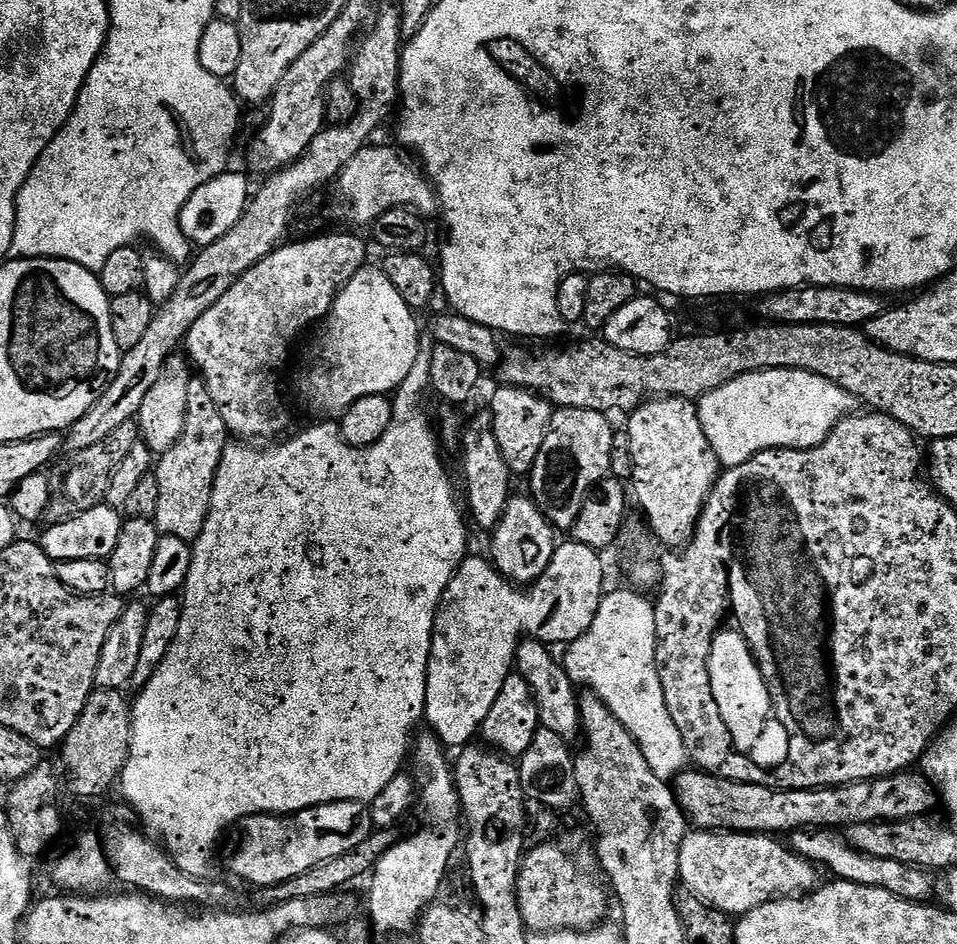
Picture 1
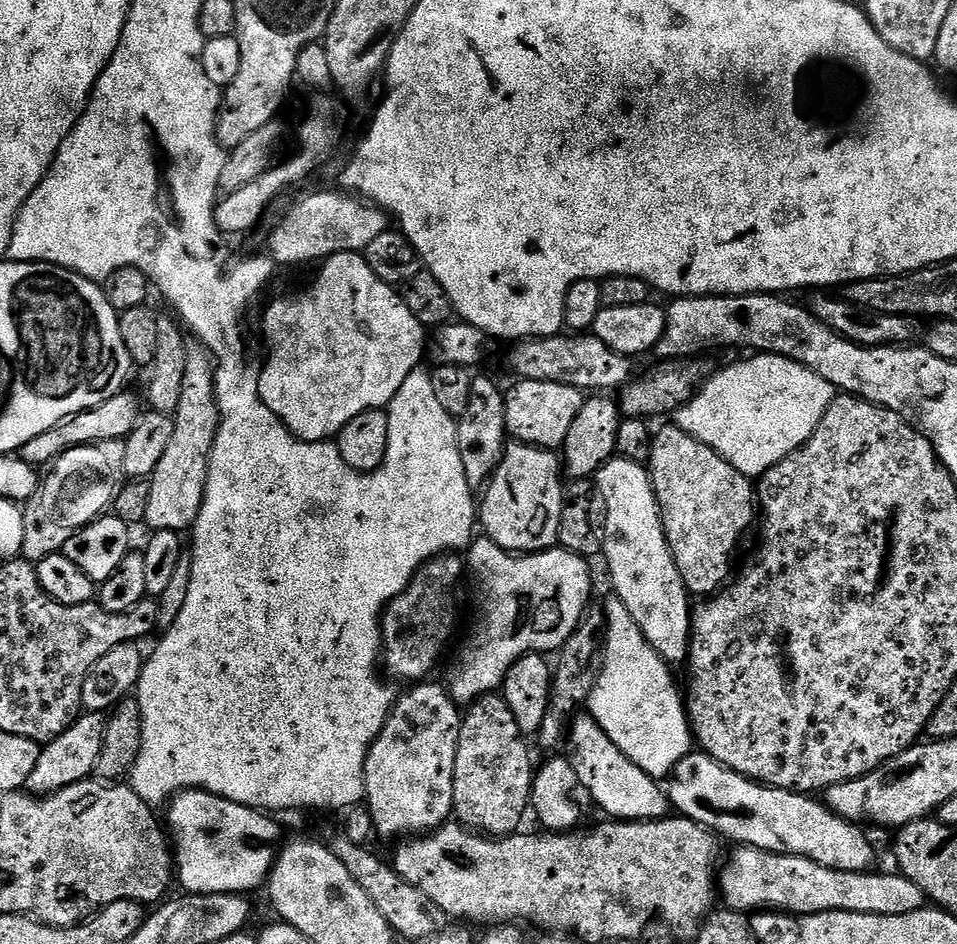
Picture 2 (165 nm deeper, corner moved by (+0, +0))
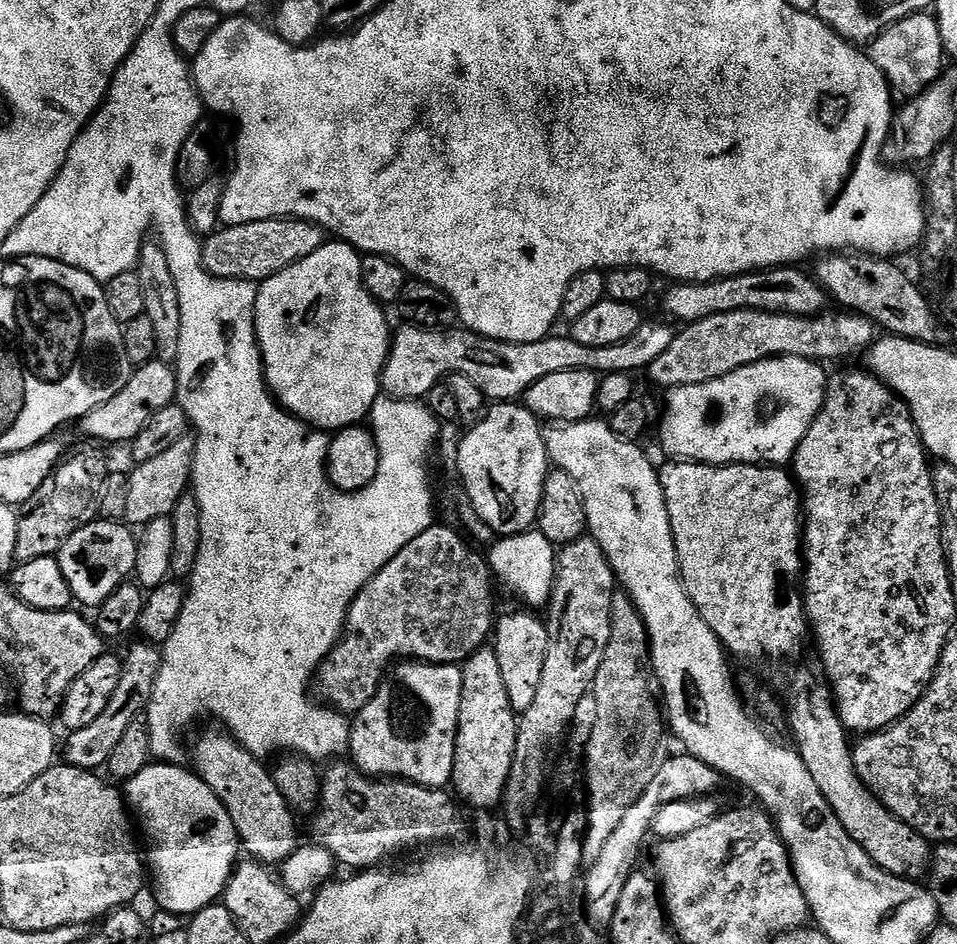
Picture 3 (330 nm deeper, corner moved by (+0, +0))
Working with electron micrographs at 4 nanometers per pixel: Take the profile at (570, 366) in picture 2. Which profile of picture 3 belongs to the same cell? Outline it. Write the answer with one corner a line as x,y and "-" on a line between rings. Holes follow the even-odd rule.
753,308
714,314
681,327
674,342
646,370
663,390
698,386
714,382
742,366
769,360
775,356
797,356
807,360
844,360
855,352
863,353
878,339
878,329
864,316
847,310
825,311
818,316
787,316
781,312
756,312

